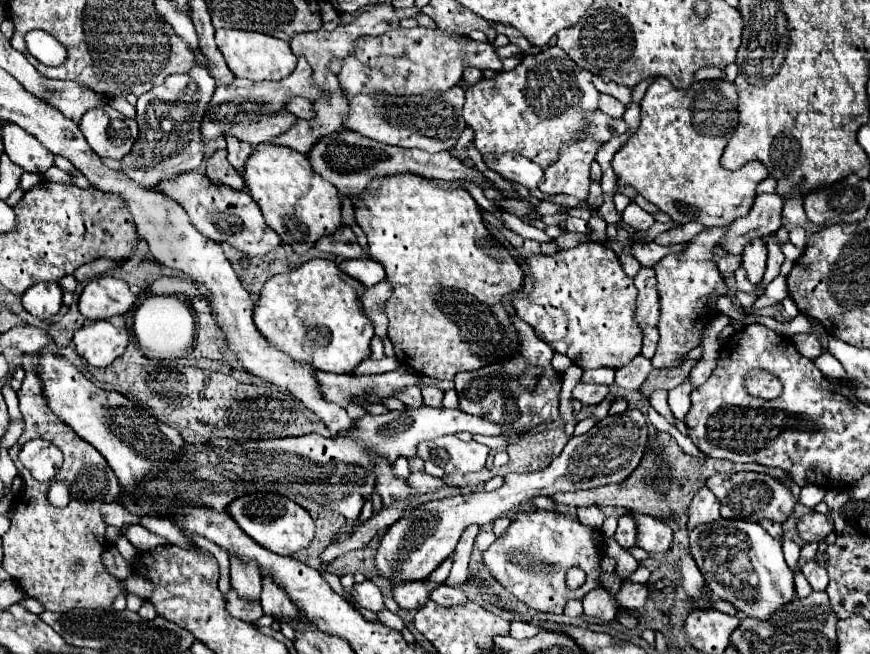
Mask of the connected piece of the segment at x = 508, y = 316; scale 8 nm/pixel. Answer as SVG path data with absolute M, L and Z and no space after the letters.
M404 173L404 175L394 175L394 177L388 177L380 189L380 195L372 197L370 193L362 193L354 199L354 207L356 207L356 223L360 225L360 229L366 233L368 237L368 249L370 249L370 257L378 263L382 263L382 267L386 269L386 279L392 281L392 287L394 287L394 293L386 305L386 315L390 319L390 325L388 325L388 337L394 345L394 351L396 351L396 357L398 361L404 365L404 367L410 367L414 369L418 375L426 375L426 377L434 377L434 379L454 379L456 373L460 371L476 371L484 365L490 365L490 363L496 363L496 361L504 361L508 357L514 357L518 353L518 347L520 347L520 339L518 339L518 331L516 327L512 325L512 311L506 311L506 307L502 305L502 299L504 295L508 293L516 293L522 289L522 283L524 283L524 273L518 265L518 261L512 257L512 253L486 229L484 225L484 219L482 219L482 213L480 213L480 207L476 205L476 201L470 197L470 193L466 189L456 189L456 191L446 191L446 189L440 189L434 181L426 181L424 177L416 177L416 175L410 175L410 173Z

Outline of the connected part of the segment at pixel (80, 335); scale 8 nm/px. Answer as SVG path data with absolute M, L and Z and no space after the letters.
M92 321L74 333L74 345L80 357L94 367L108 367L118 359L128 345L126 327L116 327L110 321Z

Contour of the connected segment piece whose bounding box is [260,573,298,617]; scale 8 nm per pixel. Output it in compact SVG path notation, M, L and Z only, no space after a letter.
M270 573L262 575L262 595L260 595L260 603L264 607L266 615L288 615L288 617L296 617L298 611L292 603L292 599L288 597L288 593L274 583Z

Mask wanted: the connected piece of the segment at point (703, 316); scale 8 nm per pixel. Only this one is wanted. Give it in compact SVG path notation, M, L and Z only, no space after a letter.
M712 227L704 233L696 235L688 249L680 253L670 253L662 261L656 263L656 281L660 293L660 319L658 333L660 341L656 347L656 355L652 357L652 365L656 369L672 369L680 367L680 363L688 357L688 353L700 345L700 337L710 321L718 315L716 297L728 295L728 285L720 275L716 263L712 261L714 247L718 247L728 227Z

